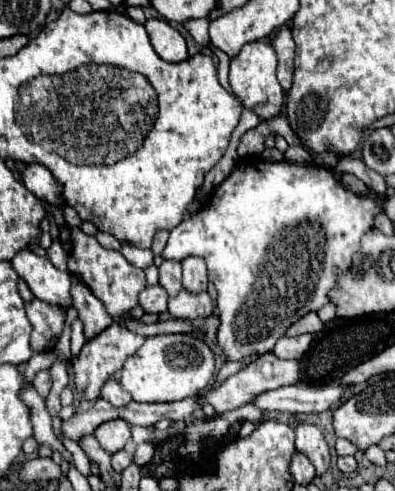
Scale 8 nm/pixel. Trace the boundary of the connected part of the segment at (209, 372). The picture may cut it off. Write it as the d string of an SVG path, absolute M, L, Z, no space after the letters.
M187 334L151 336L145 344L123 364L121 386L131 392L135 402L175 402L187 396L201 394L213 378L215 360L209 346Z

